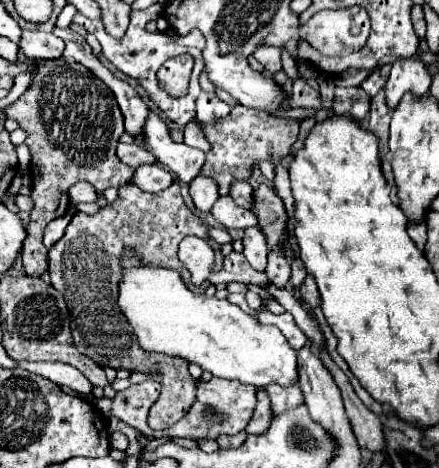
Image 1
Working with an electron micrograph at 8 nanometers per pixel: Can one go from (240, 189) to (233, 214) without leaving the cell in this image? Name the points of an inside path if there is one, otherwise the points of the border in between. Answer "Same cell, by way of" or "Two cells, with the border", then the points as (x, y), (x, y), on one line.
Two cells, with the border (228, 196), (231, 197), (231, 199), (233, 199), (233, 201), (237, 205), (240, 205), (241, 207), (250, 210)

